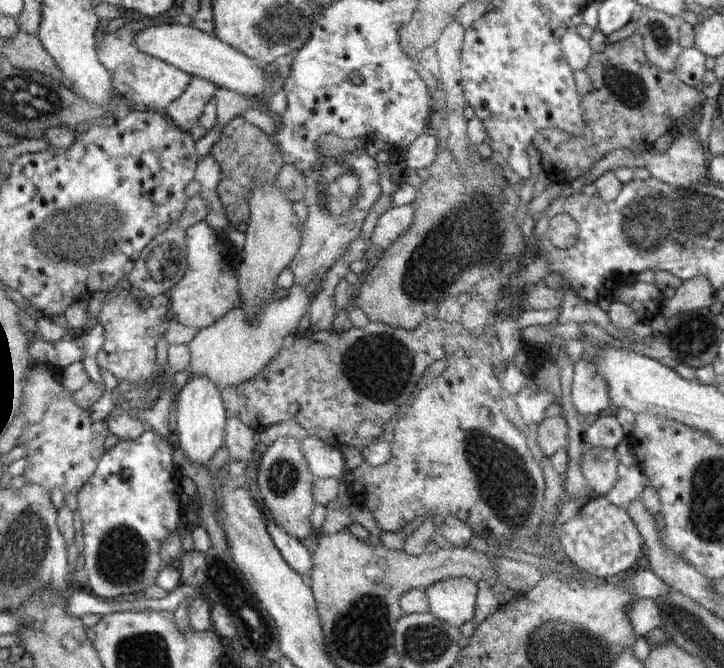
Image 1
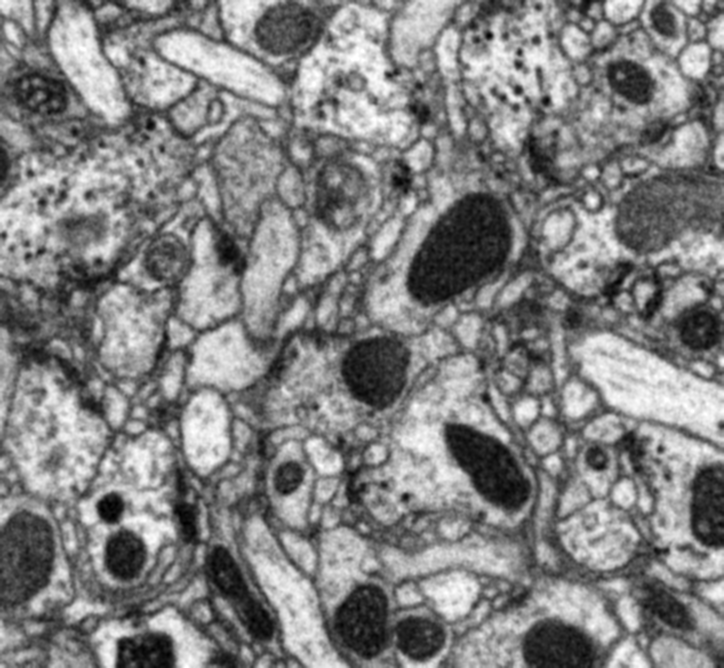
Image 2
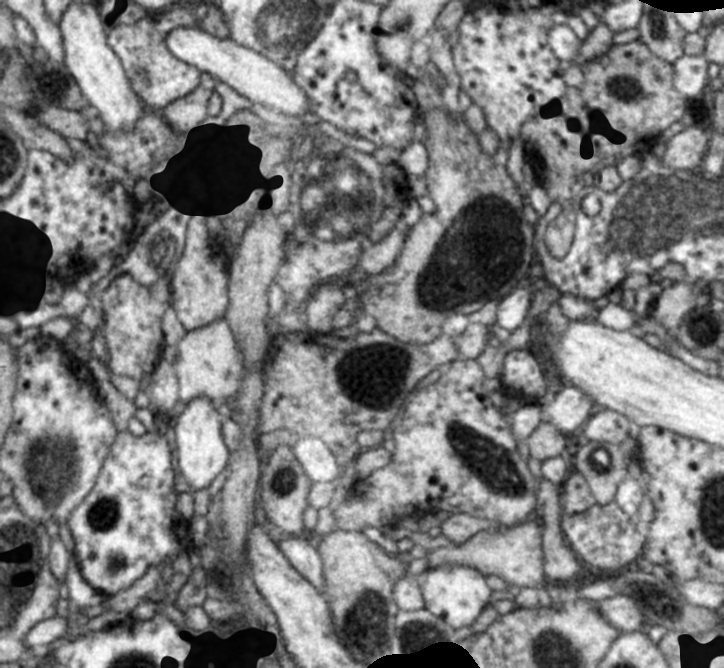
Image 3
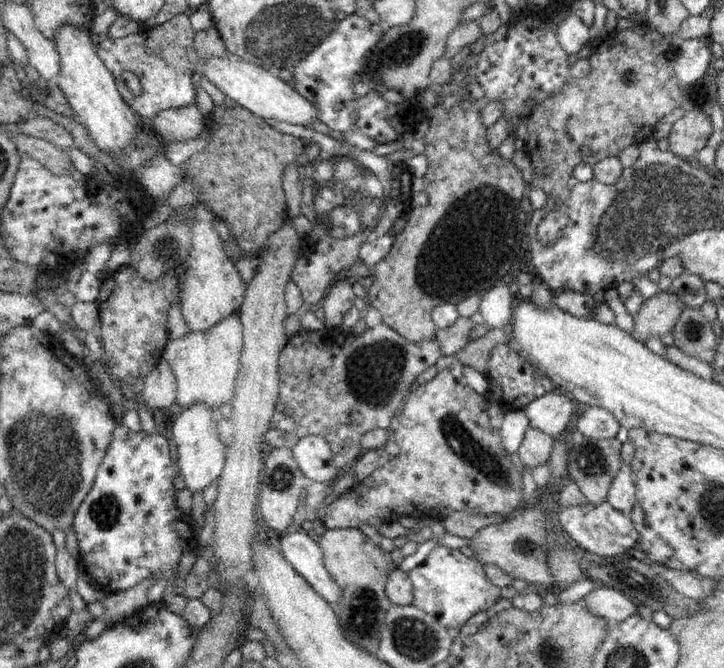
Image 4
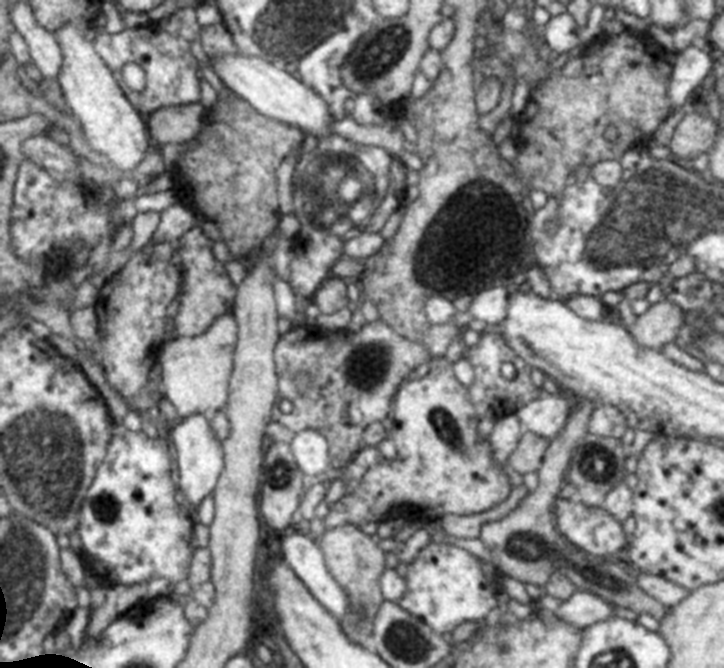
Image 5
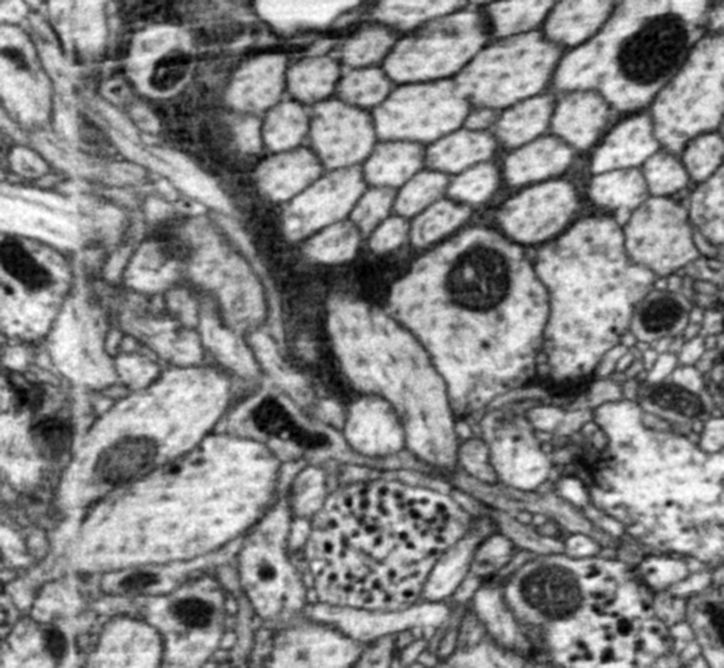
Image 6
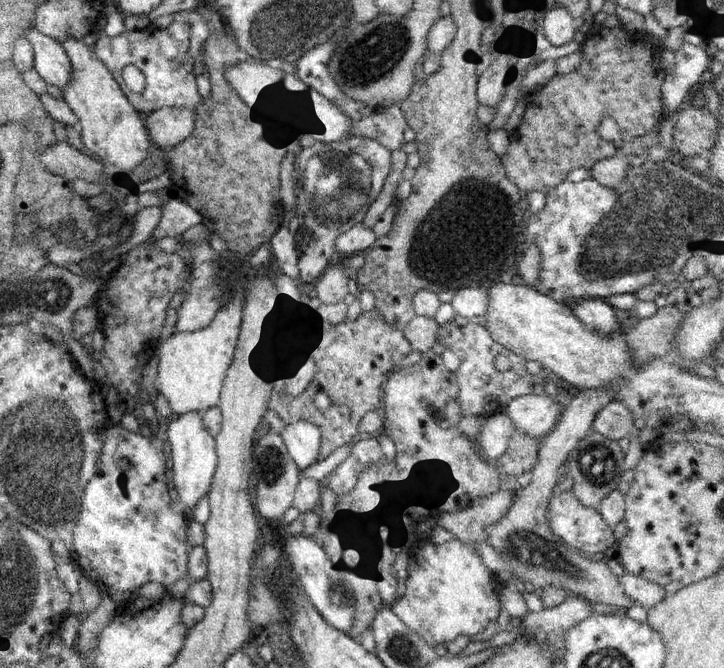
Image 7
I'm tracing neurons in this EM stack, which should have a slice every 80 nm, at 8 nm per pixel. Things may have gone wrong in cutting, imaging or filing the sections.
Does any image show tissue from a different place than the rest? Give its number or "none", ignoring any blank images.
6

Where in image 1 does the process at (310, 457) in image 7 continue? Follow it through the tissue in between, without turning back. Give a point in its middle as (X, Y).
(326, 461)

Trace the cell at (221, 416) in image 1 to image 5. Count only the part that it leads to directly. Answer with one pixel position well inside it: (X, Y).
(200, 453)

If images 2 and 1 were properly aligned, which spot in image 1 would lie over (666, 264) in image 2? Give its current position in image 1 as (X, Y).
(664, 274)

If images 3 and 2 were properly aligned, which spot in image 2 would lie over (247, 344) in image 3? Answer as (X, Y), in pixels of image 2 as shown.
(257, 342)

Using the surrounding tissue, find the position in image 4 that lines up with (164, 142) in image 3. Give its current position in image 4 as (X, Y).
(162, 149)

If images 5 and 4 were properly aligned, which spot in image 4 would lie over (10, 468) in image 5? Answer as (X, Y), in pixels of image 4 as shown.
(9, 469)

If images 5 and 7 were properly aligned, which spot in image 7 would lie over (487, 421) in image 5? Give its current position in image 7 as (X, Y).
(483, 411)

